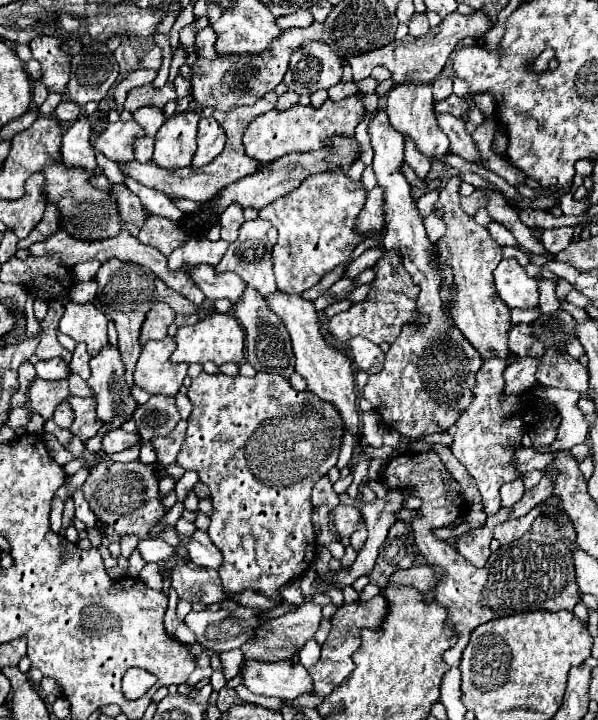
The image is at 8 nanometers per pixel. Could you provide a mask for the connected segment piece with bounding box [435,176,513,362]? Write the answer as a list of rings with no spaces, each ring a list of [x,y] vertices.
[[[451,176],[447,180],[447,186],[441,190],[439,202],[435,204],[435,208],[443,212],[441,218],[447,224],[447,232],[437,244],[439,254],[441,254],[441,260],[453,268],[453,278],[457,286],[457,296],[453,298],[451,314],[453,314],[455,326],[471,342],[471,346],[475,346],[475,350],[483,354],[483,358],[489,358],[491,356],[489,350],[493,350],[499,358],[509,356],[511,358],[509,362],[513,362],[513,354],[507,348],[507,330],[511,326],[511,320],[509,320],[511,310],[495,294],[495,286],[493,286],[493,270],[501,262],[501,248],[489,236],[487,228],[479,226],[473,217],[467,216],[461,210],[459,206],[461,182],[463,182],[461,176]]]

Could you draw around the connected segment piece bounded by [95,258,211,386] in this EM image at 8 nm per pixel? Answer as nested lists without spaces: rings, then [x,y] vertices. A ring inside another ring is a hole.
[[[117,258],[107,260],[101,264],[99,272],[95,274],[95,280],[99,284],[97,296],[101,300],[101,310],[107,312],[113,322],[115,328],[119,332],[119,352],[121,352],[121,360],[125,364],[125,380],[129,386],[133,386],[133,370],[137,364],[137,358],[141,354],[143,344],[139,342],[139,328],[143,326],[143,318],[147,314],[147,310],[151,310],[151,306],[159,300],[173,304],[173,310],[177,314],[209,314],[211,310],[205,310],[203,306],[195,306],[191,300],[183,298],[179,292],[171,290],[163,280],[159,280],[151,270],[139,266],[139,264],[131,264],[131,262],[121,262]]]

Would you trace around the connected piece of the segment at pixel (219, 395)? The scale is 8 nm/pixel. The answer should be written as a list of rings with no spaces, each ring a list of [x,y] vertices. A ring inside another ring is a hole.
[[[201,372],[197,378],[193,378],[187,396],[193,404],[193,412],[187,420],[187,438],[177,456],[177,462],[185,470],[197,470],[199,480],[211,490],[213,514],[207,534],[211,542],[223,552],[223,564],[219,568],[223,592],[227,598],[233,598],[235,594],[241,594],[241,590],[255,590],[283,604],[279,588],[299,578],[315,560],[315,528],[311,522],[313,504],[309,496],[313,484],[337,464],[343,422],[329,402],[315,398],[315,394],[311,394],[309,390],[293,390],[281,374],[257,372],[253,378],[229,378],[223,374]],[[263,426],[275,426],[275,430],[283,426],[283,430],[295,430],[295,434],[303,434],[303,438],[307,438],[311,446],[319,446],[319,454],[323,454],[323,458],[319,458],[319,466],[315,466],[315,470],[311,470],[307,478],[291,482],[291,486],[267,486],[267,482],[259,482],[259,478],[251,474],[251,466],[247,466],[247,442],[251,442],[251,438],[255,438],[255,430],[263,430]]]

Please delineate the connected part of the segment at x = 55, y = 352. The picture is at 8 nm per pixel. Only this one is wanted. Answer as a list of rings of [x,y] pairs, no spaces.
[[[59,300],[49,304],[49,312],[43,318],[43,324],[41,324],[43,326],[41,342],[39,342],[37,352],[35,352],[39,356],[39,360],[49,360],[53,356],[59,356],[68,364],[70,363],[72,353],[67,348],[63,348],[57,340],[57,326],[59,326],[59,320],[63,316],[63,310],[65,310],[65,306]]]

